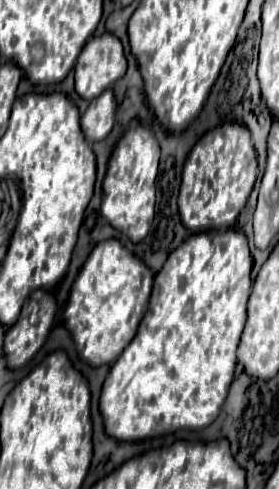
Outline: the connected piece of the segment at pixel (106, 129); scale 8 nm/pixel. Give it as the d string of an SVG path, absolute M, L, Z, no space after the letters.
M103 90L97 98L93 98L81 116L81 130L87 142L103 140L113 128L115 116L115 96L113 90Z

